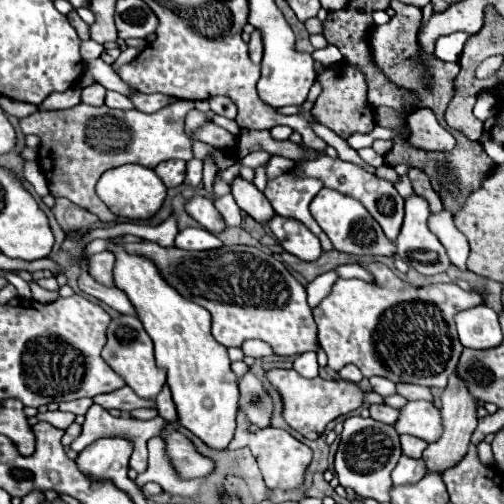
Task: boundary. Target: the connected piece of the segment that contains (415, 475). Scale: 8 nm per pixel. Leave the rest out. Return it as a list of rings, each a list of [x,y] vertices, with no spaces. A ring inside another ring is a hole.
[[[403,455],[397,467],[393,469],[391,477],[393,477],[393,485],[405,485],[405,483],[417,483],[419,479],[423,479],[425,473],[427,473],[427,467],[423,459],[411,459]]]

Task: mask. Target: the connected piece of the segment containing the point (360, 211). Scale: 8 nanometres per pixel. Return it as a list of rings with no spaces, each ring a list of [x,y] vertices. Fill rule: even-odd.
[[[321,189],[317,197],[311,201],[311,215],[319,223],[319,227],[327,233],[333,247],[341,253],[353,255],[353,257],[393,257],[397,253],[397,247],[393,241],[389,241],[379,227],[379,223],[371,217],[371,213],[353,197],[347,197],[333,189]]]

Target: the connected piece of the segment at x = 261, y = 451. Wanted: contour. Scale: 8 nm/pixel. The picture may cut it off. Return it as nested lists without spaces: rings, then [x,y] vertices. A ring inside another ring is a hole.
[[[261,429],[261,431],[237,431],[233,443],[229,449],[239,449],[239,447],[249,447],[251,453],[255,455],[259,469],[263,473],[263,479],[269,489],[299,489],[303,483],[303,473],[311,463],[311,449],[297,441],[291,433],[283,429]]]

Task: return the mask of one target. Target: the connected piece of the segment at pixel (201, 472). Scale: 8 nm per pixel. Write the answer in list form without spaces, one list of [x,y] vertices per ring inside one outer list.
[[[169,423],[165,425],[165,429],[161,431],[159,437],[165,441],[165,449],[167,449],[167,455],[171,459],[171,465],[181,479],[205,477],[213,469],[213,461],[199,455],[195,451],[193,443],[185,435],[171,429]]]

